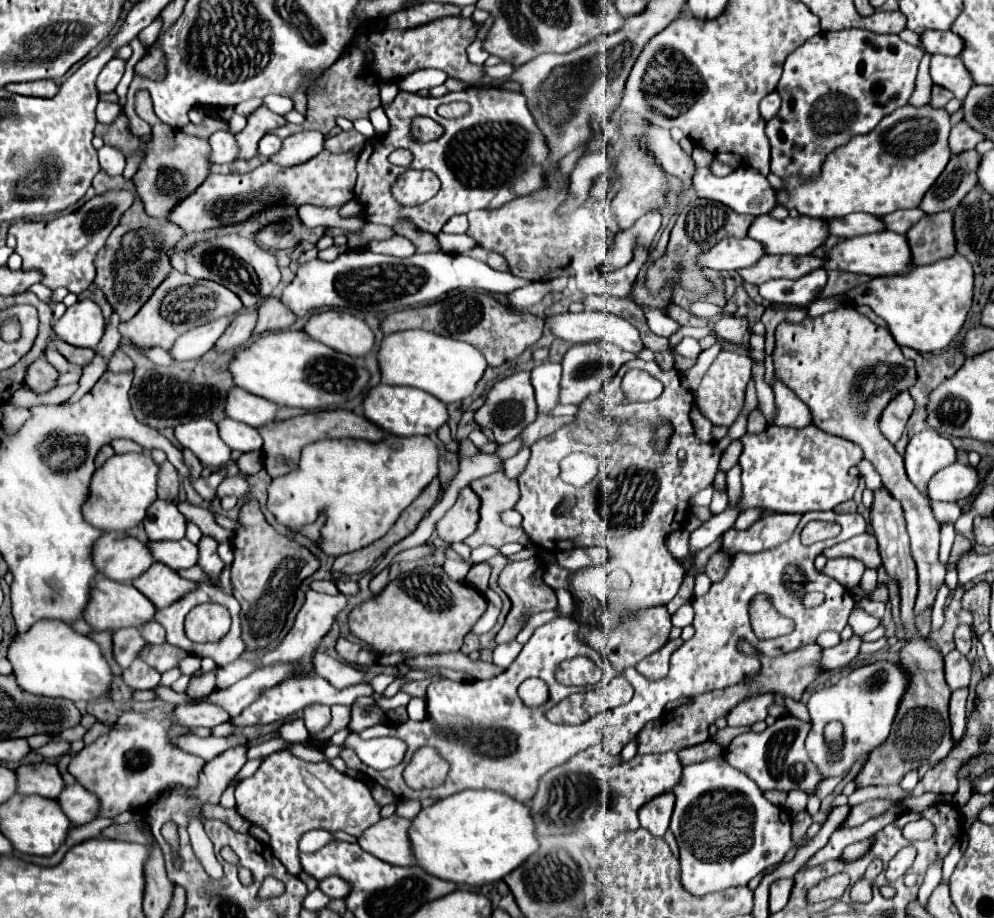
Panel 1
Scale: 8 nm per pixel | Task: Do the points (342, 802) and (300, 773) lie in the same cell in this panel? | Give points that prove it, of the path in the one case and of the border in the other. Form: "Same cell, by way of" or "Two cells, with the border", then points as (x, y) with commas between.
Same cell, by way of (322, 790)

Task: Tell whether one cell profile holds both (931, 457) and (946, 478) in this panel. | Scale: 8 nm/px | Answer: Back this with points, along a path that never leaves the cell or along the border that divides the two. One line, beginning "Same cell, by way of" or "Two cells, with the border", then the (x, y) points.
Two cells, with the border (930, 498), (928, 494), (929, 481), (941, 469), (946, 469), (949, 465), (958, 463)

